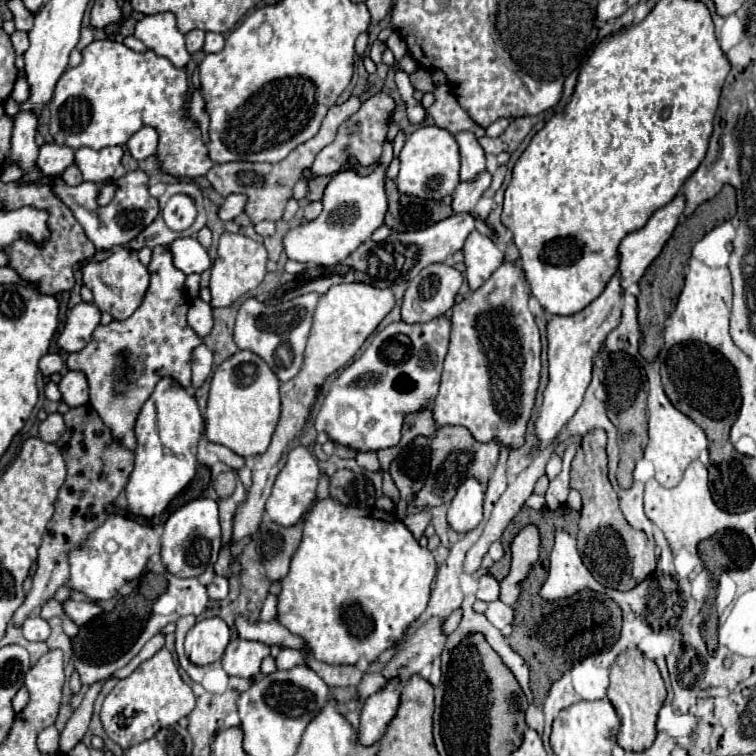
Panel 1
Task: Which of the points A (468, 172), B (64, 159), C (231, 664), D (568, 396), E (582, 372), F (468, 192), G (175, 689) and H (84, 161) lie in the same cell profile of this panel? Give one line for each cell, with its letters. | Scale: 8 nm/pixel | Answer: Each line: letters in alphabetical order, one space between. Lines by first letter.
A
B
C
D E
F
G
H

